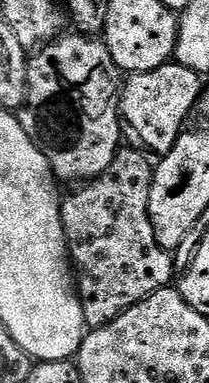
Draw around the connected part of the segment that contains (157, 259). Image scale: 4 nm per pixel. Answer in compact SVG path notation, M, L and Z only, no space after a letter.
M118 148L117 158L93 180L76 186L70 197L61 203L61 222L65 228L65 244L69 246L69 259L75 270L75 288L81 298L83 319L90 330L103 327L123 311L135 307L155 291L166 288L175 277L175 257L170 250L159 247L155 227L151 227L149 192L153 186L154 166L140 148Z

